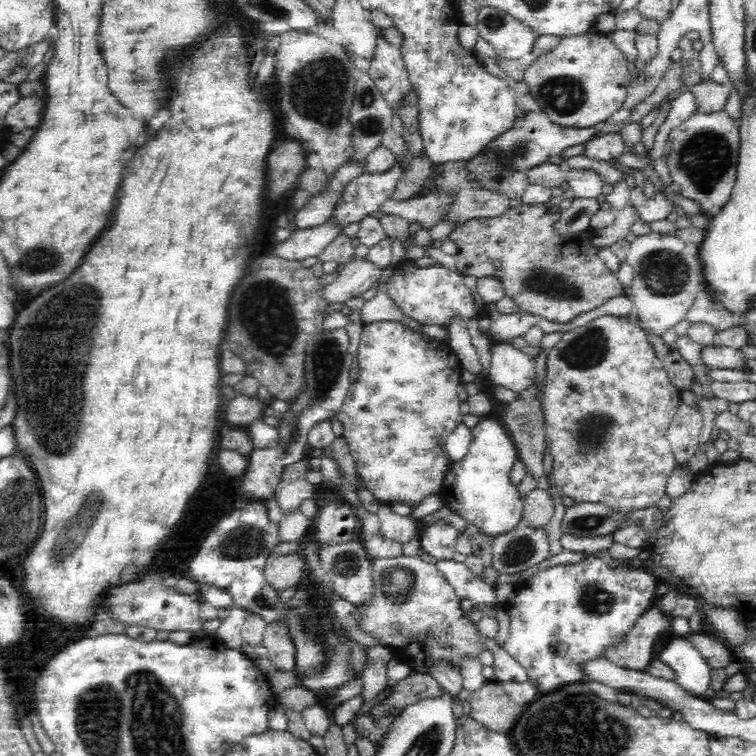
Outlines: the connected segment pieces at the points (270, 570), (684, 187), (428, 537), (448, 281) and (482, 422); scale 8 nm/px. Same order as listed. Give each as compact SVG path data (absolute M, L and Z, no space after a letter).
M301 553L271 556L263 570L265 581L277 593L292 588L300 582L305 562Z
M726 109L694 110L669 130L661 159L670 178L680 184L681 194L700 204L701 213L712 217L730 198L735 180L740 136L737 122Z
M438 518L424 530L424 534L420 537L422 551L430 554L437 562L451 560L457 553L458 534L448 520Z
M406 259L398 263L387 278L385 295L392 300L394 306L408 318L428 326L441 326L446 329L452 320L459 318L464 324L472 320L488 317L486 305L478 306L474 300L475 293L467 288L458 272L435 264L431 267L418 267L416 260Z
M490 416L480 418L478 424L471 428L471 443L468 454L460 461L451 462L445 472L440 492L444 506L466 519L468 524L476 526L483 534L497 537L516 529L520 520L523 519L524 510L523 497L517 488L510 483L510 469L516 460L519 460L517 450L500 423Z

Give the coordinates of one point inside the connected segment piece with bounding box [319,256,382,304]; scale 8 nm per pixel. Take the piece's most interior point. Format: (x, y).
(357, 276)

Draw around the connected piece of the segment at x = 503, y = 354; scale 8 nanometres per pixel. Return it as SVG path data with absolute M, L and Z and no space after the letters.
M492 342L490 347L489 380L515 392L527 387L535 378L533 359L510 342Z

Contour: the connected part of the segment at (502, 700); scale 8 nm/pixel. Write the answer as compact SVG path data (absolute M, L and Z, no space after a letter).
M487 682L469 697L470 716L487 729L510 735L525 707L516 704L499 682Z

